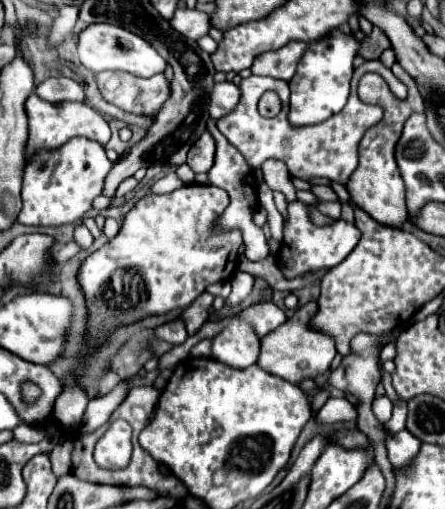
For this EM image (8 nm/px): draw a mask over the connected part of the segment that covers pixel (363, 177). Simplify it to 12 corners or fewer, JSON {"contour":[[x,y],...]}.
{"contour":[[397,62],[394,76],[408,98],[384,108],[366,130],[350,198],[376,222],[406,222],[396,144],[404,122],[426,112],[424,100]]}

